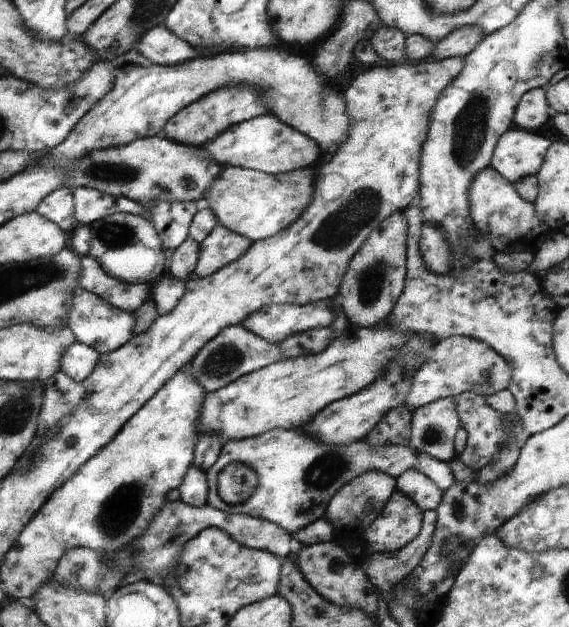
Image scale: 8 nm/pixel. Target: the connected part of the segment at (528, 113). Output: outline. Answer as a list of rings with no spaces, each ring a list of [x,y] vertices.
[[[543,88],[527,91],[521,97],[514,114],[514,126],[536,132],[550,119],[549,105]]]

